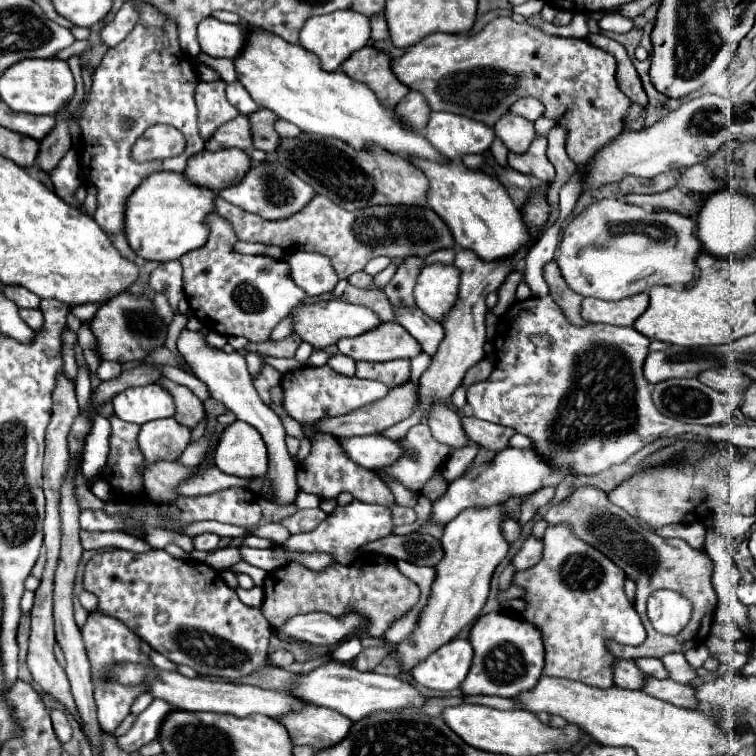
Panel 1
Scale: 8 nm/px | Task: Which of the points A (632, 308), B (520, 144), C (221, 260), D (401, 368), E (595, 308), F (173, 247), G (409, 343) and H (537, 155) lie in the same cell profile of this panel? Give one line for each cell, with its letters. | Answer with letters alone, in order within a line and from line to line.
A E
B
C
D
F
G
H

